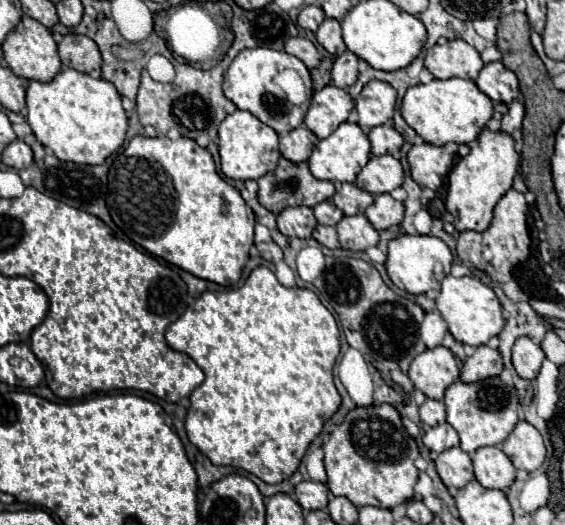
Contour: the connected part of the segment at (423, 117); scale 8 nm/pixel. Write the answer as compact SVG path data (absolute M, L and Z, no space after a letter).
M448 78L448 80L432 80L430 84L418 84L408 88L402 106L402 118L410 128L422 136L424 142L434 146L444 146L448 142L468 144L478 138L478 132L486 128L492 118L492 100L478 90L472 80L464 78Z

